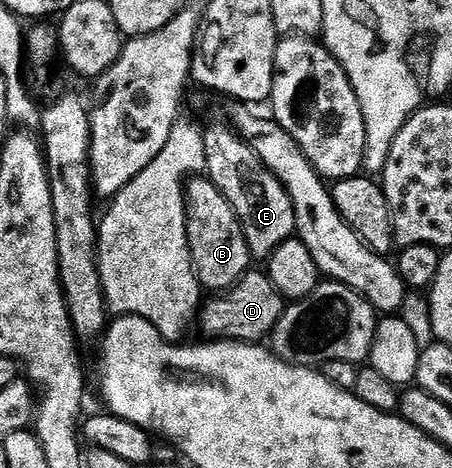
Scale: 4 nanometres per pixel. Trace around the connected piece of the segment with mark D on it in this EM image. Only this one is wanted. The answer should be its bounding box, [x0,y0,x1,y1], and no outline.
[197,269,285,343]

